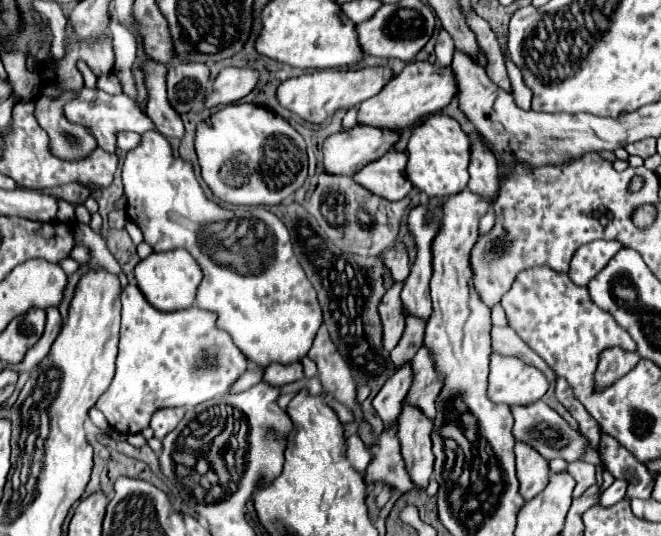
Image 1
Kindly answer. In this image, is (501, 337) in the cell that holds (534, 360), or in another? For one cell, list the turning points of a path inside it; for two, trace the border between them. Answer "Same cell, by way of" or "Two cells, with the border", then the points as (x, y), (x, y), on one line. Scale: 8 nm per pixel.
Same cell, by way of (518, 347)

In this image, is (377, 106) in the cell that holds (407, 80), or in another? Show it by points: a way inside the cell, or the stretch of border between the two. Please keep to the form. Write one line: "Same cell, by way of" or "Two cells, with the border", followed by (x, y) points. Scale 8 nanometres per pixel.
Same cell, by way of (392, 93)

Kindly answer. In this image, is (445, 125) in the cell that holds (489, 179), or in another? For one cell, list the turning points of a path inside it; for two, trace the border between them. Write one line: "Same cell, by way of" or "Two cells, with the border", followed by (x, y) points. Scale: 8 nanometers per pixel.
Two cells, with the border (466, 189), (467, 184), (470, 180), (470, 174), (468, 171), (468, 167), (470, 164), (470, 138), (468, 132)

